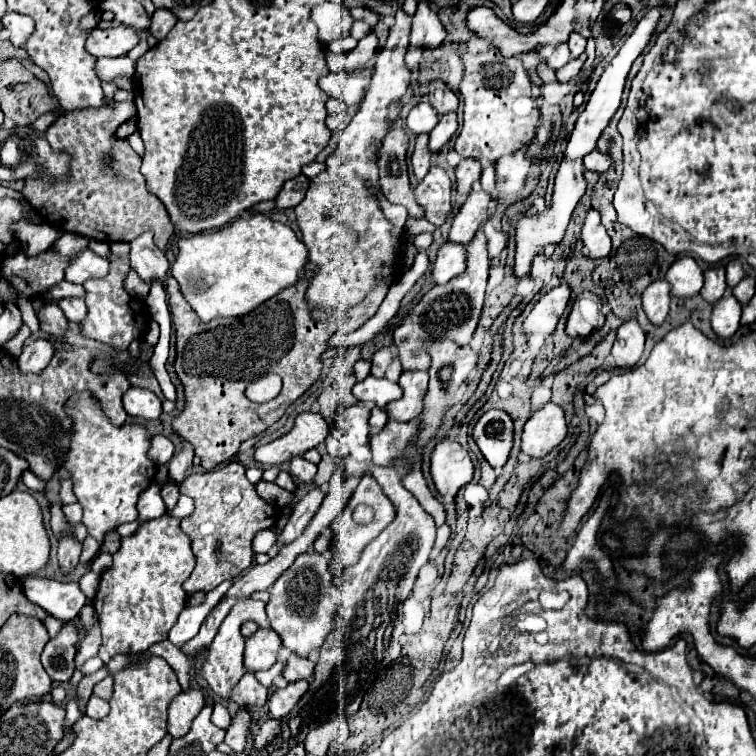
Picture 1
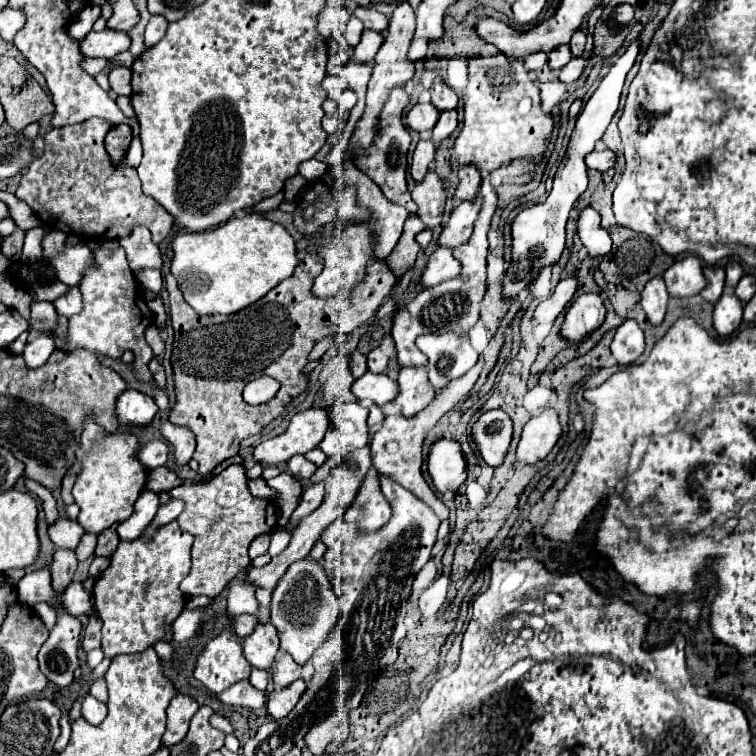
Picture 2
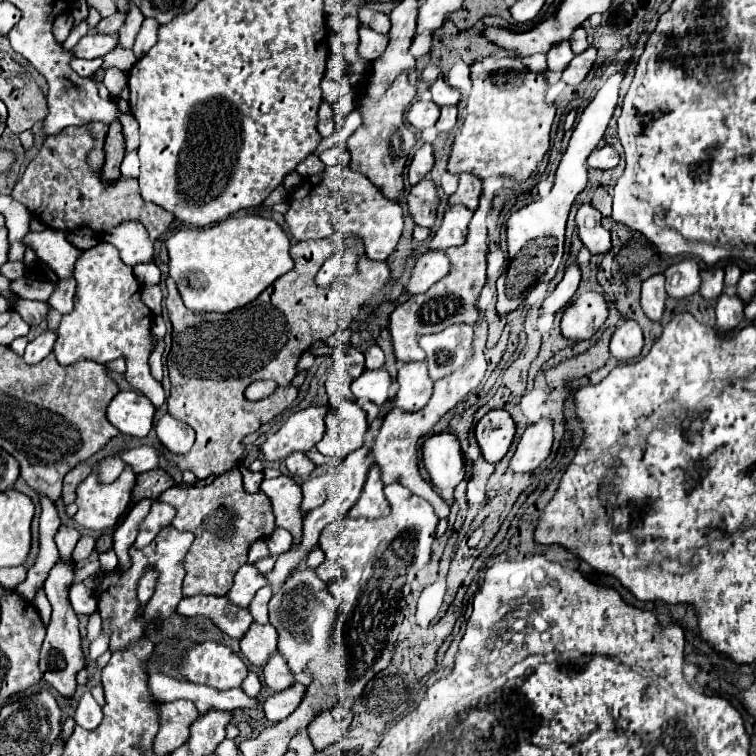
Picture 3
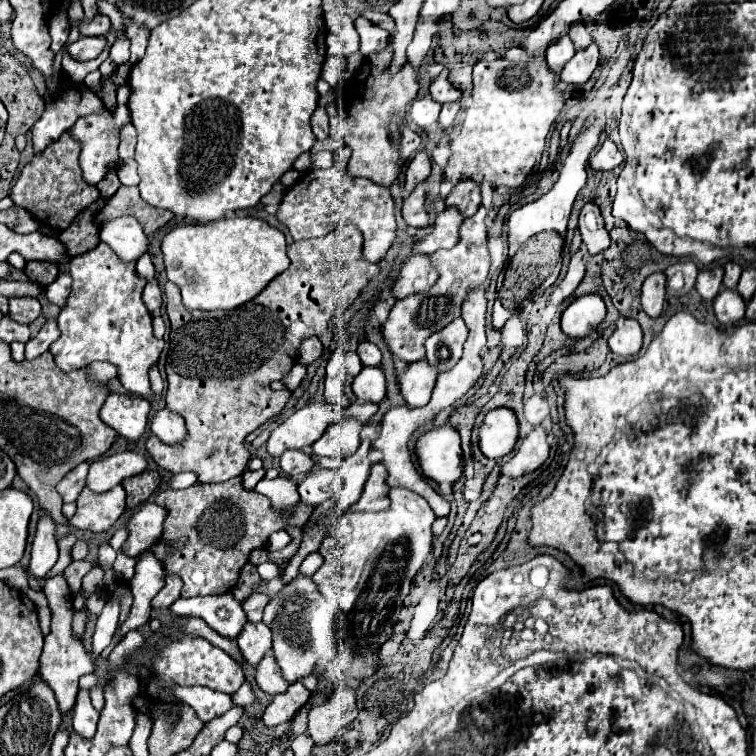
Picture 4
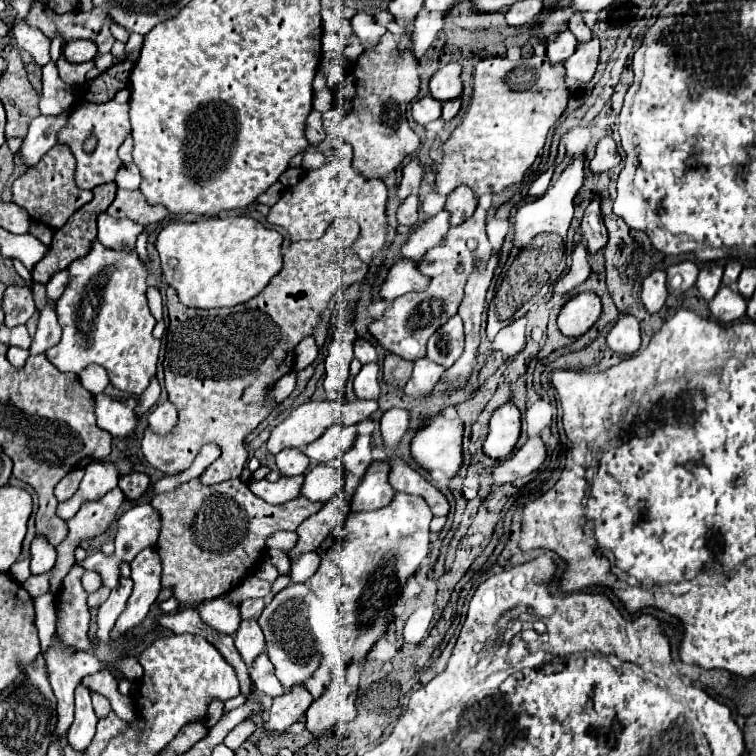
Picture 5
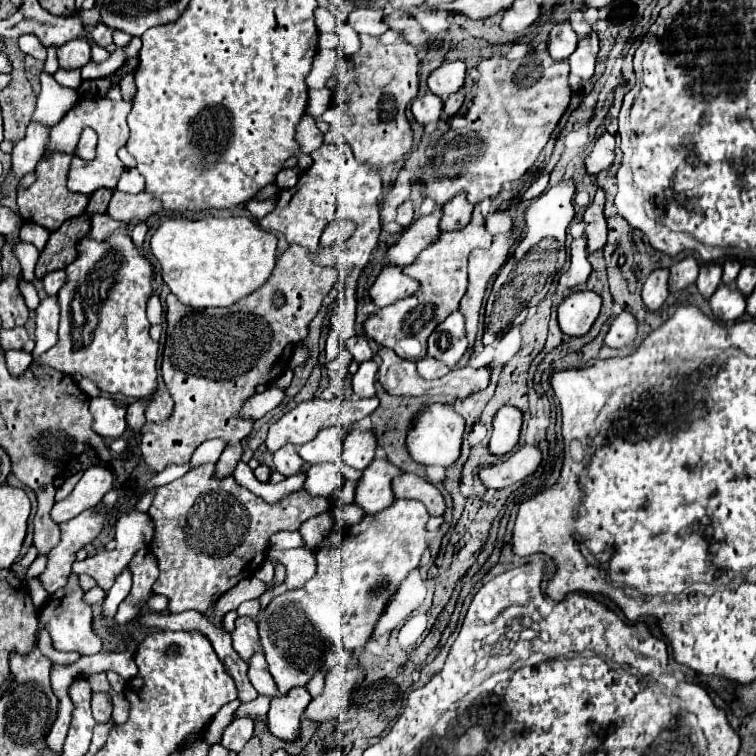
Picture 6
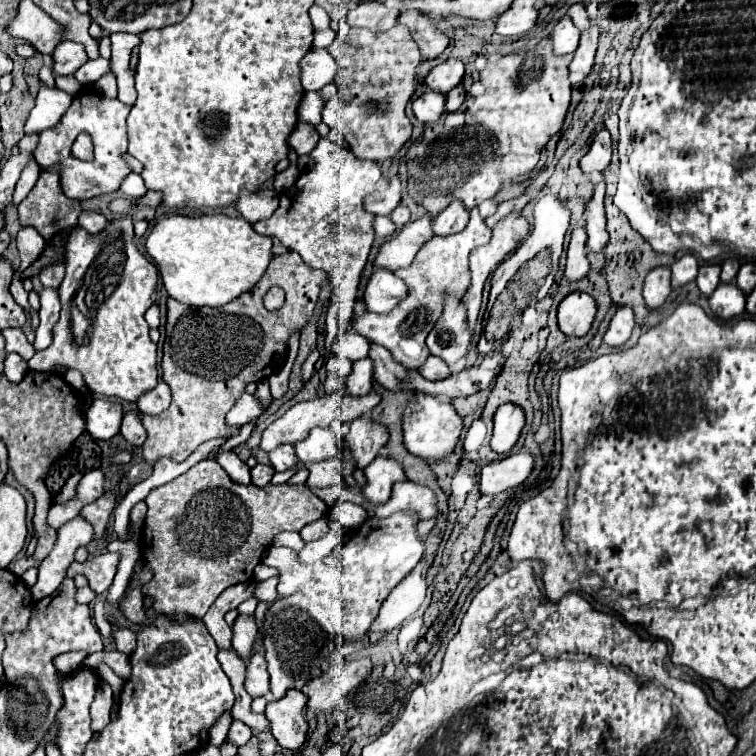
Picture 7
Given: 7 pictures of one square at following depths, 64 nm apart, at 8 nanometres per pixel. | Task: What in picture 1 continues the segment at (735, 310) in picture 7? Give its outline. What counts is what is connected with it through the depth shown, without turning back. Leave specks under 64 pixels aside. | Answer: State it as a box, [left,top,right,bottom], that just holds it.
[710,296,742,338]

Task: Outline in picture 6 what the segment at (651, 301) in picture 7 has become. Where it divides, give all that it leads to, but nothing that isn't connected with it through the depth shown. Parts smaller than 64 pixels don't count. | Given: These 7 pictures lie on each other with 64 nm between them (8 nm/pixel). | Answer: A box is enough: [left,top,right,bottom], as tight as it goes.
[642,270,668,312]

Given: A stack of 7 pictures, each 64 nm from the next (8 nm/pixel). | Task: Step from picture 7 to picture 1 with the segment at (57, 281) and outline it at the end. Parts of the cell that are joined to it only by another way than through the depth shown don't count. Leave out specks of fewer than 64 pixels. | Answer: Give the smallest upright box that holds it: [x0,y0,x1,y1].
[58,298,86,324]

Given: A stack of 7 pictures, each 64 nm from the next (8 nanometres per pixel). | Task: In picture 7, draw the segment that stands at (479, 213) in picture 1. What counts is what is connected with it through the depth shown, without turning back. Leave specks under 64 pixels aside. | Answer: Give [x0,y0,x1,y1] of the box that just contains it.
[376,214,434,270]

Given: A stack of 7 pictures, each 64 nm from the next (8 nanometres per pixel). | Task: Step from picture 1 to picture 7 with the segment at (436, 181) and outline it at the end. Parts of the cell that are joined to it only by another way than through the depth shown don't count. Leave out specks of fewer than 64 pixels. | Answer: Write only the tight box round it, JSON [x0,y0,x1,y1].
[392,204,410,228]

